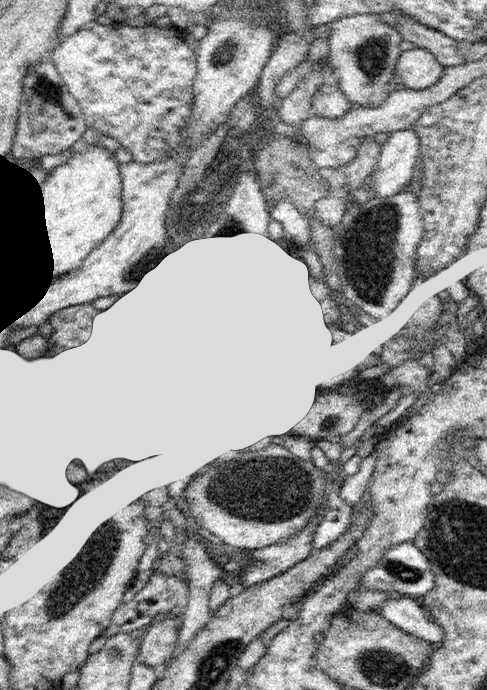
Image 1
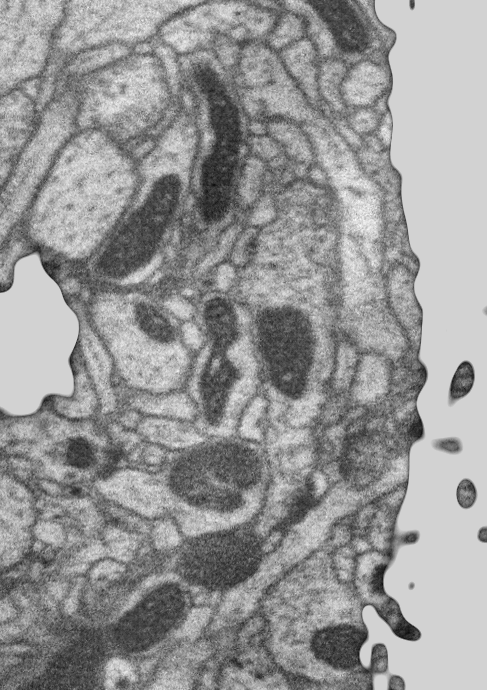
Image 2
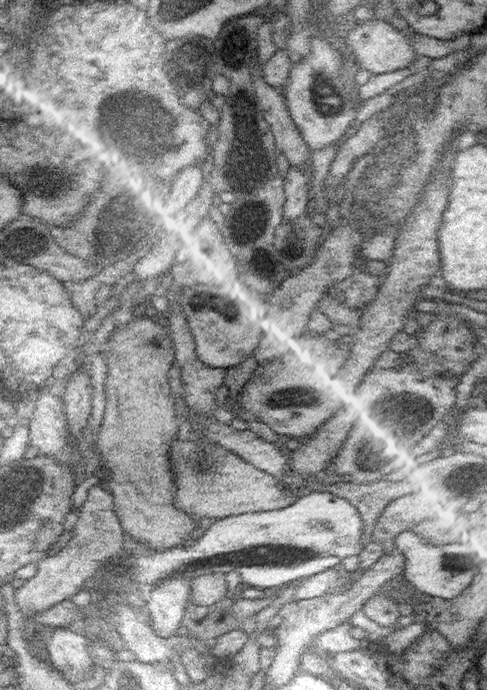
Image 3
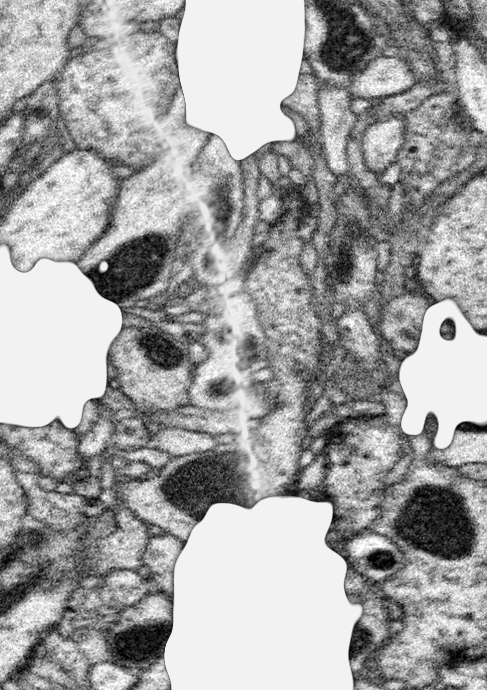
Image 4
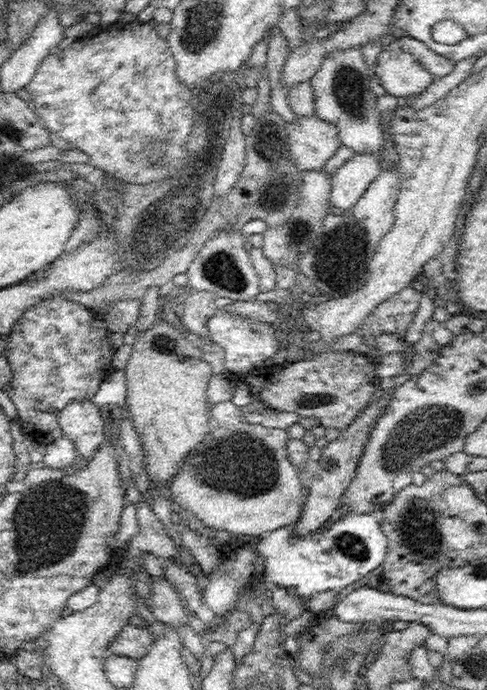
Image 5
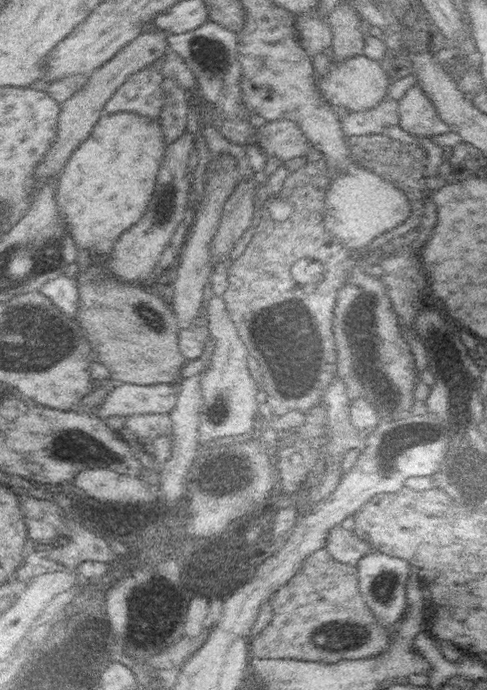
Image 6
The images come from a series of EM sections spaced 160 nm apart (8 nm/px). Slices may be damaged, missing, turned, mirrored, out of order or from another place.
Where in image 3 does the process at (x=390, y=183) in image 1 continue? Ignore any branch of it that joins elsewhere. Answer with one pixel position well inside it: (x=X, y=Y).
(x=296, y=183)

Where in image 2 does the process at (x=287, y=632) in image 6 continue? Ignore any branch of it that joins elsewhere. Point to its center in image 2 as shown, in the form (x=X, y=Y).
(x=317, y=629)

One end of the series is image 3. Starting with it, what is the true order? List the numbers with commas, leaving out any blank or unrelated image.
3, 5, 1, 4, 2, 6

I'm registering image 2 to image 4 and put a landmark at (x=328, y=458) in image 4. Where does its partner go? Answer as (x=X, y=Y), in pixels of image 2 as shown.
(x=338, y=463)

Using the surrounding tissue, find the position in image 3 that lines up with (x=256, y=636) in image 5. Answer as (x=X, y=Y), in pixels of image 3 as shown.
(x=211, y=621)

